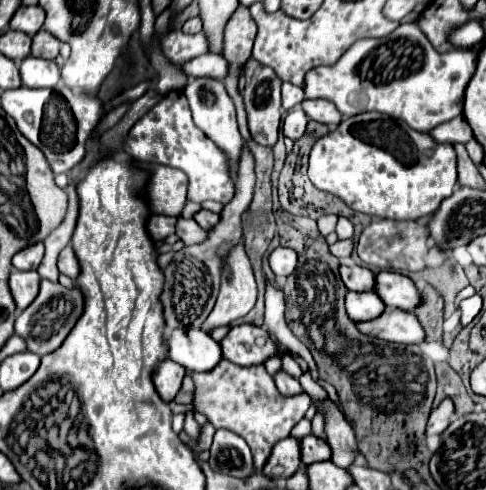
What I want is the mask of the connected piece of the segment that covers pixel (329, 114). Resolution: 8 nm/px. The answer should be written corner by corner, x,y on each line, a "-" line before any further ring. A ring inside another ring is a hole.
303,100
301,108
305,110
305,114
315,120
315,122
323,122
323,124
339,124
343,120
341,112
329,102
329,100

